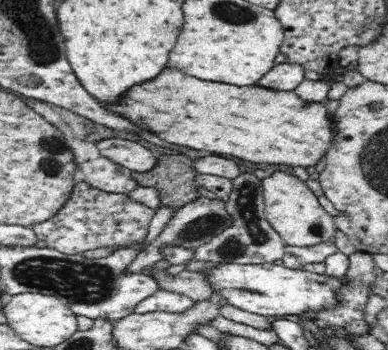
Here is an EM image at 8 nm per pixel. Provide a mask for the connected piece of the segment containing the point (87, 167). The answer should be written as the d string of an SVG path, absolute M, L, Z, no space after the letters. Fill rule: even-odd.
M104 156L82 162L77 165L77 168L84 174L83 181L86 184L106 193L127 194L137 187L129 169Z

